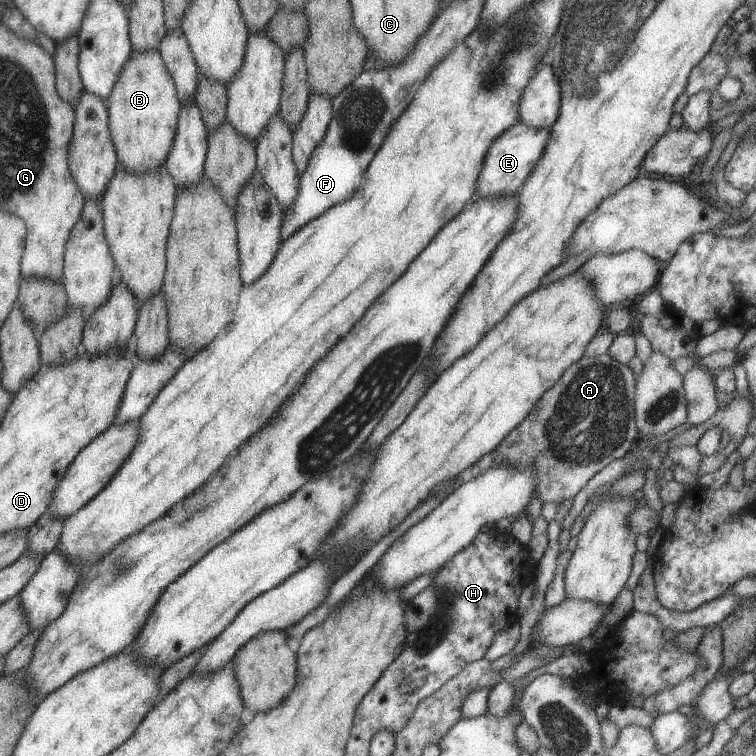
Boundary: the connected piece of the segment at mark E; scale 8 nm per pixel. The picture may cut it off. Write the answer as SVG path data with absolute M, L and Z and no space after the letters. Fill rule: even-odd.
M519 121L515 125L509 126L505 132L501 132L483 156L483 164L481 164L481 170L477 176L472 200L477 200L479 196L489 198L489 196L515 195L521 184L525 182L525 178L529 176L531 168L541 158L545 144L547 144L547 138L549 138L549 129L531 128L531 126Z

